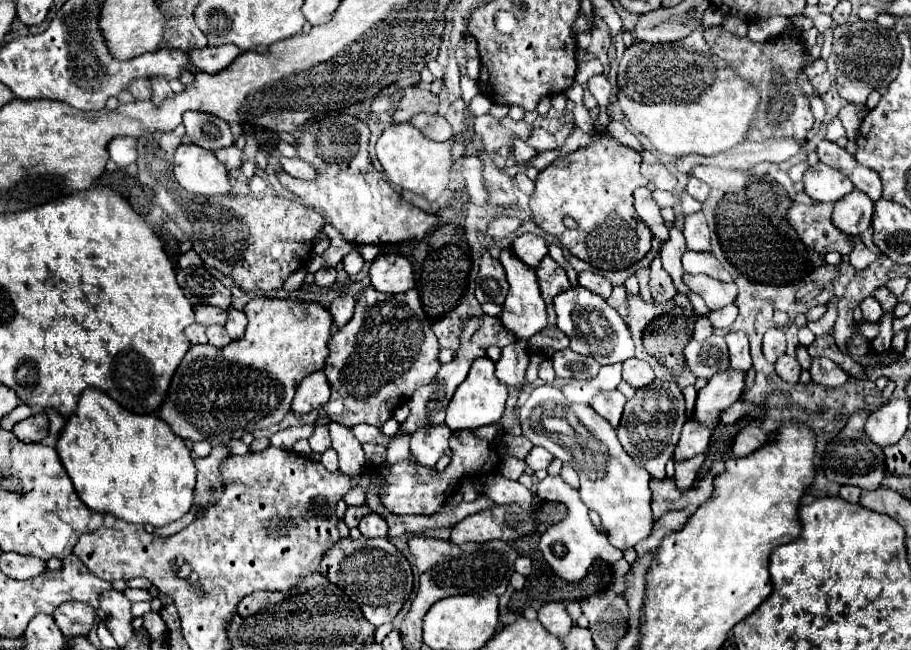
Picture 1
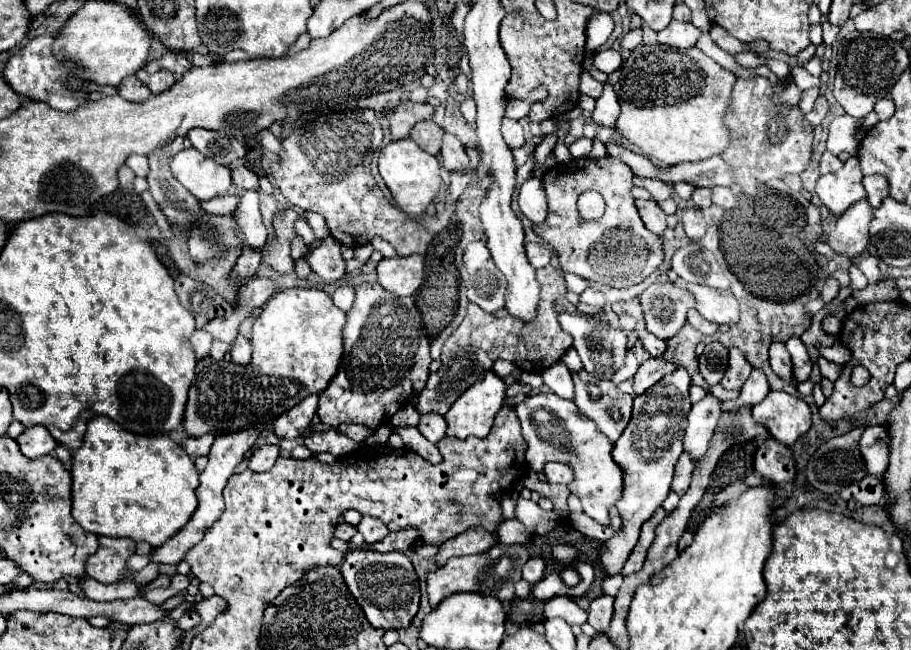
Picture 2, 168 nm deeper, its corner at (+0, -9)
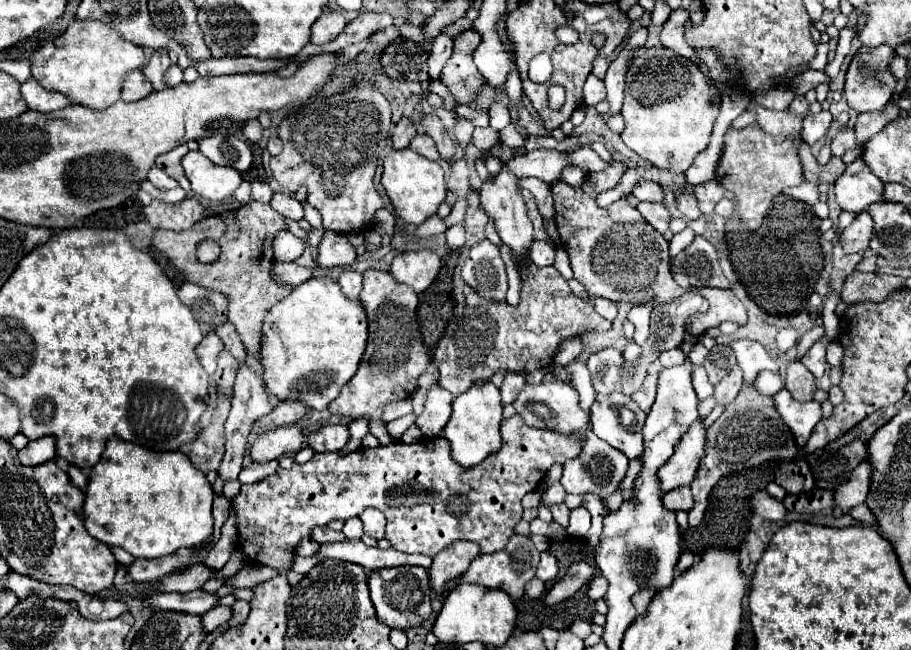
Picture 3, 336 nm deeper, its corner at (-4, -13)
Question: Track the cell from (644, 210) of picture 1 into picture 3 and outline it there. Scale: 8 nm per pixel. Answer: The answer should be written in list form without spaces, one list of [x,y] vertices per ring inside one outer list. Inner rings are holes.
[[[639,202],[637,210],[641,212],[641,216],[657,230],[657,232],[665,232],[669,228],[669,210],[663,204],[651,204],[651,202]]]

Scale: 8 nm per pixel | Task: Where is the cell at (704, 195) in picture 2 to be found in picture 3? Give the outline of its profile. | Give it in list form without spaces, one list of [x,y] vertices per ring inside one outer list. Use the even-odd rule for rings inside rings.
[[[711,180],[711,182],[705,182],[705,184],[695,186],[695,188],[693,188],[693,194],[695,194],[697,202],[699,202],[701,212],[703,212],[703,214],[709,214],[709,212],[713,212],[715,204],[723,198],[725,188],[723,188],[719,182]]]

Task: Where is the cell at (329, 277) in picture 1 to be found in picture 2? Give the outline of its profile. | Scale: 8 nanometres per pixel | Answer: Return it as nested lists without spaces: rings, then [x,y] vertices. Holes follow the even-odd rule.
[[[327,236],[321,244],[321,248],[307,250],[303,256],[311,270],[327,284],[337,282],[345,274],[345,262],[341,258],[341,244],[335,242],[331,236]]]

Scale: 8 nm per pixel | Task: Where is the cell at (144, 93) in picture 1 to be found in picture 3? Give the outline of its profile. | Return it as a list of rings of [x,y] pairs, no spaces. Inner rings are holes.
[[[131,70],[129,74],[125,74],[123,84],[121,84],[121,100],[125,102],[135,102],[145,98],[147,94],[153,92],[151,82],[143,76],[141,70]]]

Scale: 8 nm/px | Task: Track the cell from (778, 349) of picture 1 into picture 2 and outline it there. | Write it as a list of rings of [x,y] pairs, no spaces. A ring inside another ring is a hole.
[[[771,342],[769,364],[771,364],[773,372],[779,378],[791,382],[791,356],[789,356],[789,352],[787,352],[787,348],[785,348],[783,342]]]

